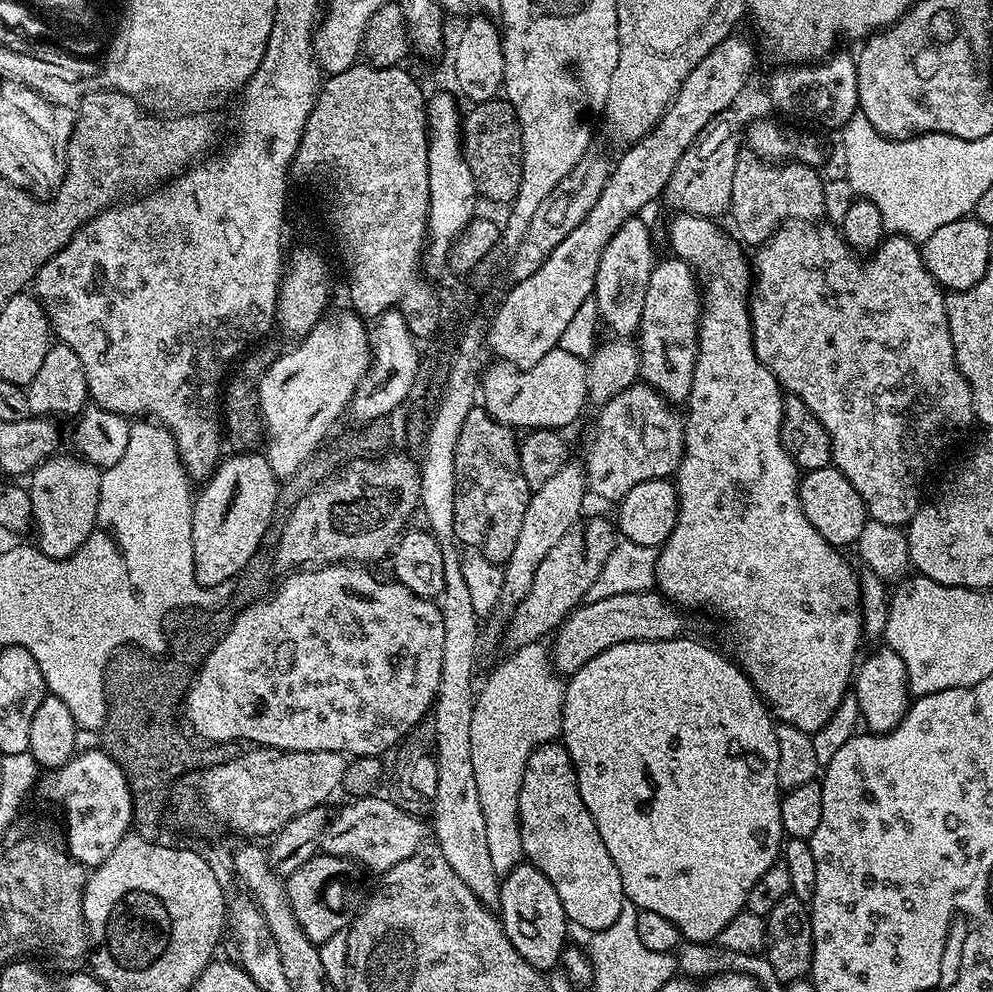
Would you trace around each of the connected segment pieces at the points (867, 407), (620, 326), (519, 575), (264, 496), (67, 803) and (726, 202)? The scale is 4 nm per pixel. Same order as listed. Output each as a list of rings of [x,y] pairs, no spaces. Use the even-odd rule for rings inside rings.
[[[793,220],[782,224],[765,244],[755,249],[754,279],[750,289],[752,345],[757,360],[774,374],[781,389],[789,396],[802,398],[802,402],[810,406],[814,418],[826,426],[826,434],[830,434],[832,443],[832,464],[839,472],[846,474],[846,478],[850,478],[850,486],[854,486],[854,490],[858,490],[862,496],[869,517],[878,522],[906,526],[922,503],[919,484],[927,478],[936,459],[976,420],[972,391],[966,378],[962,378],[954,358],[954,342],[950,338],[950,326],[946,318],[946,292],[932,277],[930,270],[926,270],[917,241],[892,234],[867,259],[858,258],[857,253],[844,241],[843,231],[837,225],[835,228],[832,224],[824,223]]]
[[[640,218],[626,221],[614,234],[614,238],[610,238],[606,250],[602,250],[602,262],[598,262],[594,293],[597,314],[620,338],[635,337],[640,331],[642,306],[646,303],[646,286],[650,286],[650,274],[654,267],[652,236],[642,221]]]
[[[575,462],[564,464],[562,470],[558,470],[554,478],[550,478],[550,482],[542,482],[542,486],[533,491],[530,502],[526,506],[526,514],[522,518],[518,546],[514,546],[514,554],[508,559],[508,563],[503,565],[504,581],[499,606],[501,613],[511,614],[516,611],[516,607],[522,602],[522,598],[526,598],[534,582],[534,574],[542,558],[546,558],[546,554],[550,554],[550,550],[558,546],[562,534],[569,532],[576,521],[581,519],[583,512],[580,511],[584,508],[584,492],[586,496],[584,469]]]
[[[240,450],[237,456],[225,455],[212,475],[203,481],[198,495],[192,506],[192,579],[200,583],[201,588],[215,590],[219,584],[235,581],[240,573],[254,558],[256,552],[261,551],[265,543],[268,527],[277,515],[276,499],[280,497],[281,481],[270,470],[267,455],[256,450]]]
[[[96,748],[90,749],[89,752],[77,751],[62,767],[47,769],[34,787],[37,793],[40,791],[42,799],[53,800],[54,803],[64,807],[62,828],[68,841],[68,853],[73,860],[83,866],[101,864],[114,850],[114,846],[118,846],[118,842],[122,842],[122,838],[129,835],[131,828],[128,827],[133,827],[134,824],[132,795],[122,766],[118,766],[118,762],[114,762],[114,758],[110,758],[107,752]]]
[[[729,110],[715,116],[703,135],[688,147],[682,158],[678,158],[678,166],[674,166],[674,174],[670,174],[670,182],[665,186],[662,197],[663,203],[666,202],[670,207],[676,208],[672,210],[709,218],[720,218],[720,215],[725,215],[729,211],[736,158],[742,149],[742,124],[740,126],[740,120],[734,113],[735,111]]]

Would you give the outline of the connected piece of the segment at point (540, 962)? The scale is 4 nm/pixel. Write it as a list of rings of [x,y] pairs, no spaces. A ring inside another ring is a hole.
[[[522,862],[501,879],[498,915],[506,938],[510,938],[510,946],[514,946],[514,950],[518,950],[518,954],[522,954],[530,966],[548,974],[555,964],[557,967],[561,963],[569,943],[570,921],[566,910],[562,910],[562,898],[558,898],[558,890],[550,886],[550,878],[546,878],[542,870]]]

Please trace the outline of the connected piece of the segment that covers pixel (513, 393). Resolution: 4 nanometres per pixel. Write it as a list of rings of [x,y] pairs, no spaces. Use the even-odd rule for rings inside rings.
[[[559,346],[530,368],[517,369],[508,361],[501,360],[492,363],[494,364],[488,370],[486,368],[481,375],[480,398],[487,412],[508,427],[518,430],[564,430],[564,427],[577,420],[584,406],[588,404],[588,367],[585,359],[576,357]]]

